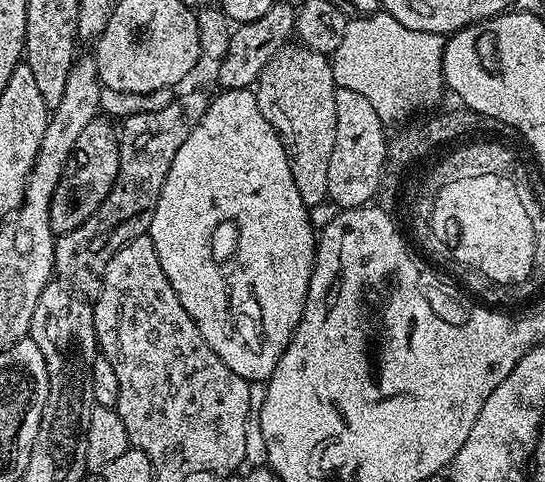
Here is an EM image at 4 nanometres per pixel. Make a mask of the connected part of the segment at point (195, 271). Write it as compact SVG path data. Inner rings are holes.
M253 89L222 90L210 99L210 107L204 112L200 124L192 128L192 136L180 144L180 152L176 152L176 160L172 160L172 168L168 168L168 180L164 180L164 188L160 192L160 200L156 204L156 212L152 216L149 236L156 248L156 256L160 260L160 268L164 268L164 276L168 276L168 284L176 288L176 296L180 296L180 304L184 304L184 312L192 316L194 323L200 328L200 336L208 340L208 348L212 348L232 372L236 372L248 383L265 383L272 376L280 356L290 345L290 338L300 324L300 316L304 312L304 304L308 296L308 284L314 267L316 249L316 226L310 223L311 211L300 200L300 192L296 192L296 184L292 181L292 168L288 168L288 156L284 152L284 144L280 136L264 120L264 112L260 112L257 93Z

